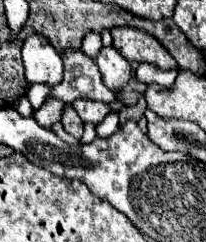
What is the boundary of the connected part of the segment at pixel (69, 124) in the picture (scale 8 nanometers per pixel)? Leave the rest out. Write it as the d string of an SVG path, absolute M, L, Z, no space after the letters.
M64 104L64 112L60 118L64 130L76 138L82 138L82 130L84 130L84 122L78 118L78 114L74 112L72 104Z

